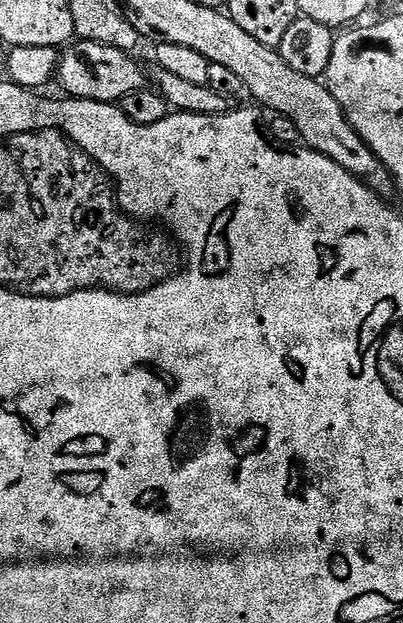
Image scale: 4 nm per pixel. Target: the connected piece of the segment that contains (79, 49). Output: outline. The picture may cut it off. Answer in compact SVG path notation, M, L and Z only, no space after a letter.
M77 39L59 53L55 79L65 88L69 97L77 100L93 100L103 104L116 104L126 94L142 90L146 86L144 72L132 61L129 53L114 46Z

